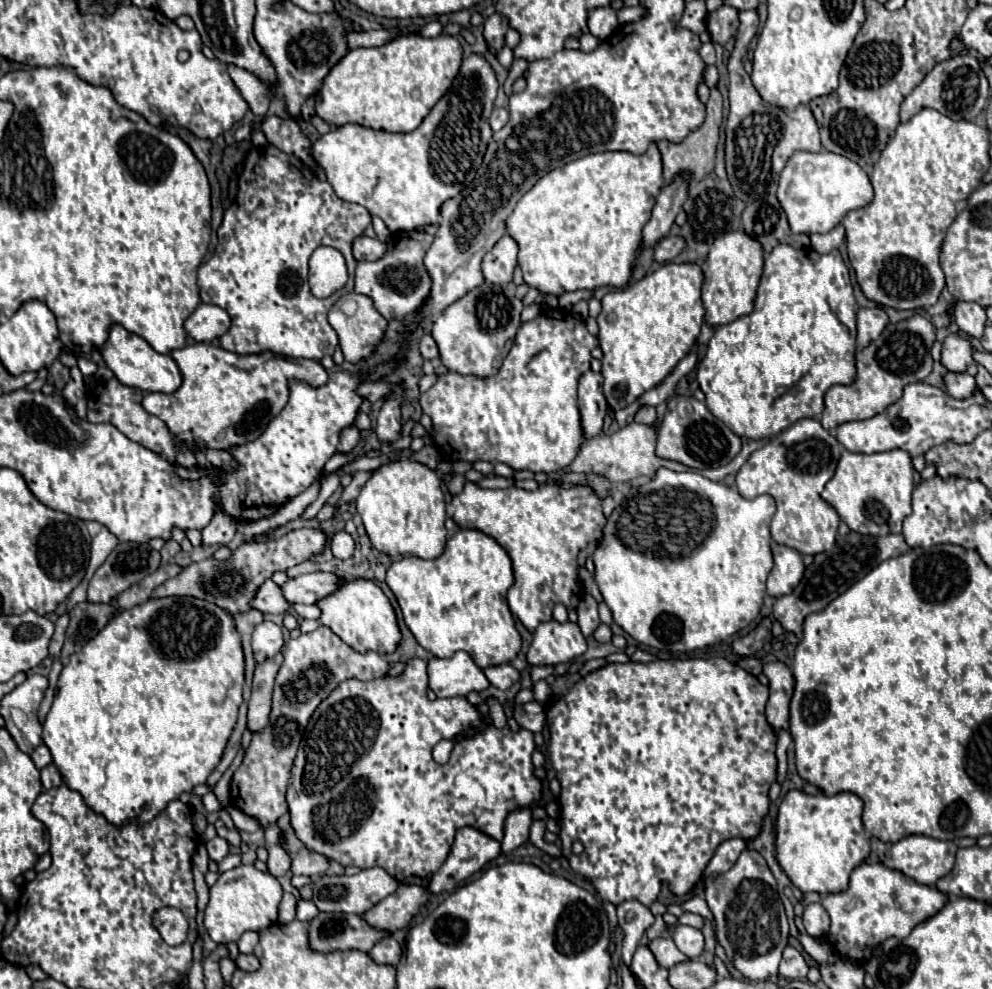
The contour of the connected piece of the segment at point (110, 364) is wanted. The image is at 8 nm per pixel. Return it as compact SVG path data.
M113 324L109 328L109 338L101 348L101 356L107 368L125 386L135 386L145 392L165 392L165 394L171 394L181 386L181 372L175 360L169 354L155 352L147 340L143 340L133 332L127 332L121 324Z

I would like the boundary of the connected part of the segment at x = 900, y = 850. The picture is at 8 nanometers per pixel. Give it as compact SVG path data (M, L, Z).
M907 836L891 844L883 864L903 872L919 884L933 886L939 878L951 872L955 852L957 846L953 842L935 840L929 836Z

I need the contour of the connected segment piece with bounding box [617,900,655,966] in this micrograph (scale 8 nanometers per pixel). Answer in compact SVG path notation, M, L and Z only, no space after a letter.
M629 900L617 906L617 920L623 930L623 946L621 946L621 958L629 966L631 964L637 942L645 934L645 930L655 922L651 910L643 906L637 900Z

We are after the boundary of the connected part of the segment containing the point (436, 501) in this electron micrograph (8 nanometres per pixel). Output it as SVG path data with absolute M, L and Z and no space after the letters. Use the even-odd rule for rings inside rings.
M405 452L373 472L355 504L371 544L379 552L387 556L417 556L423 560L433 560L443 552L447 542L447 516L441 478L431 468L411 460Z

